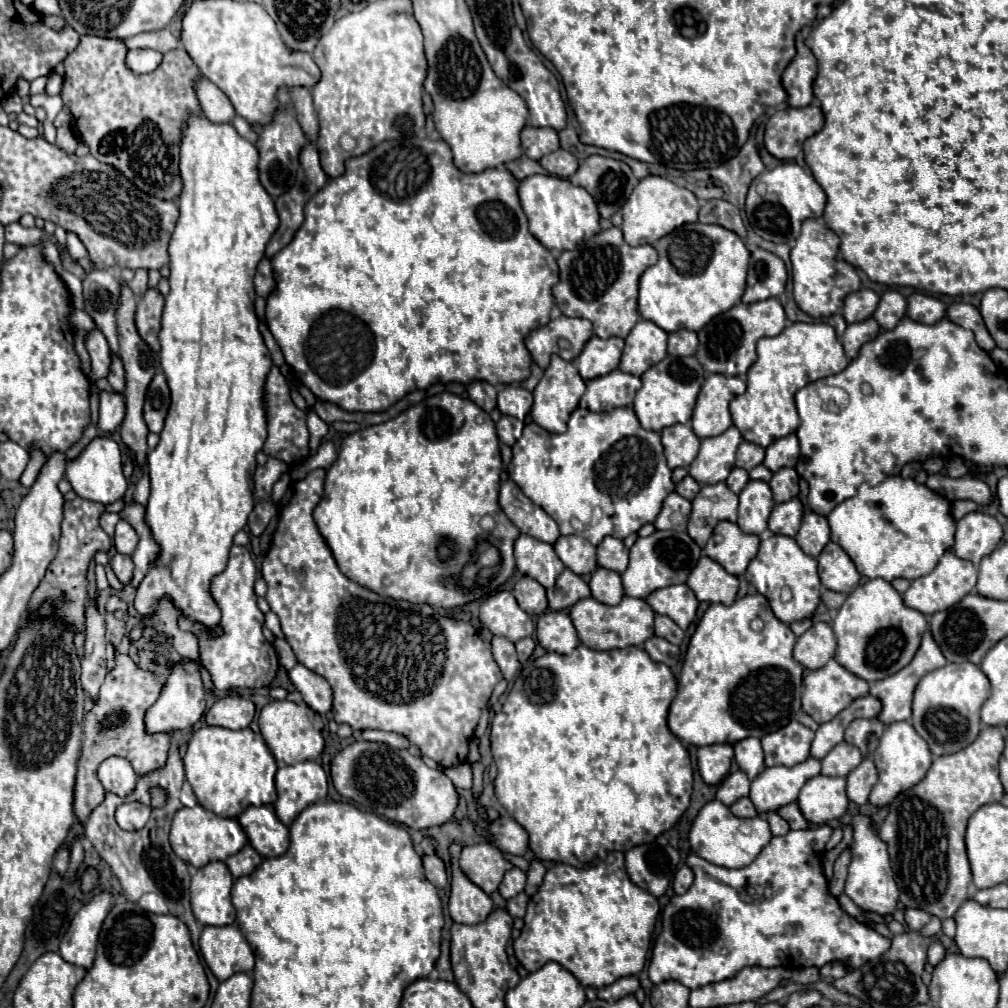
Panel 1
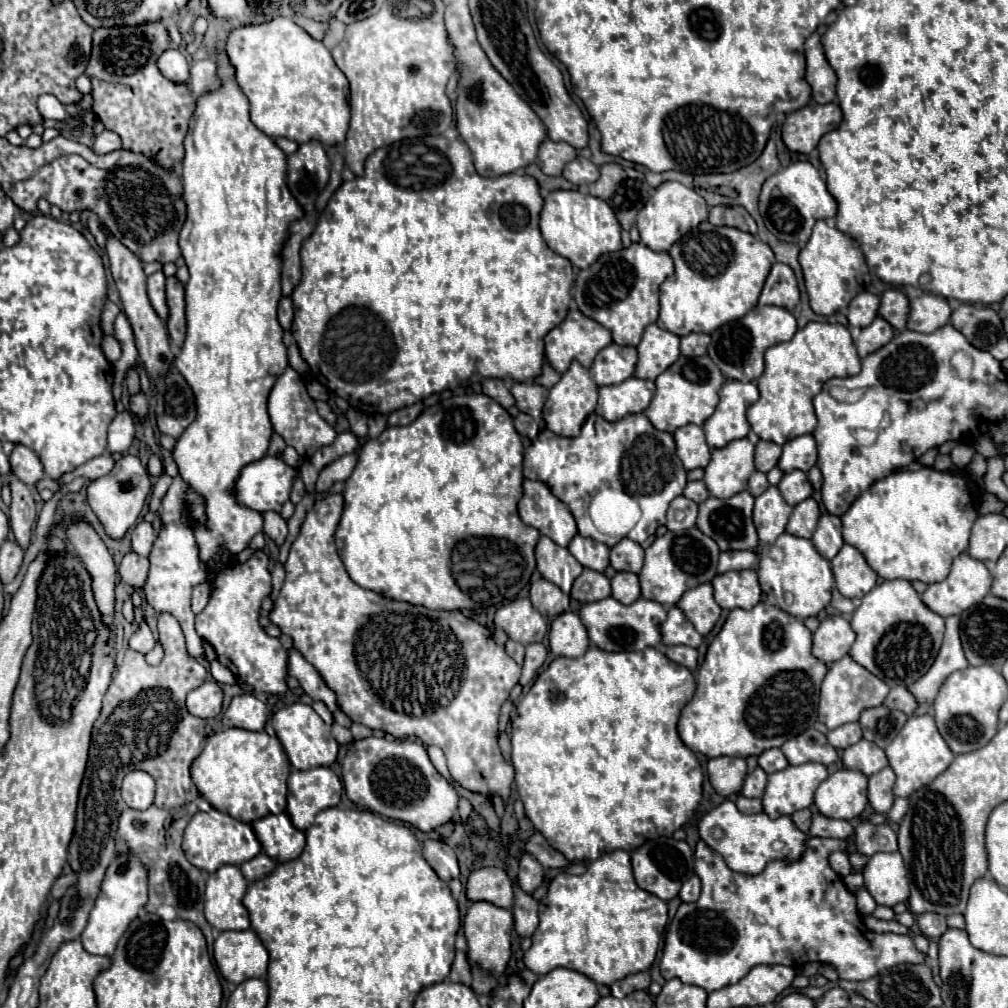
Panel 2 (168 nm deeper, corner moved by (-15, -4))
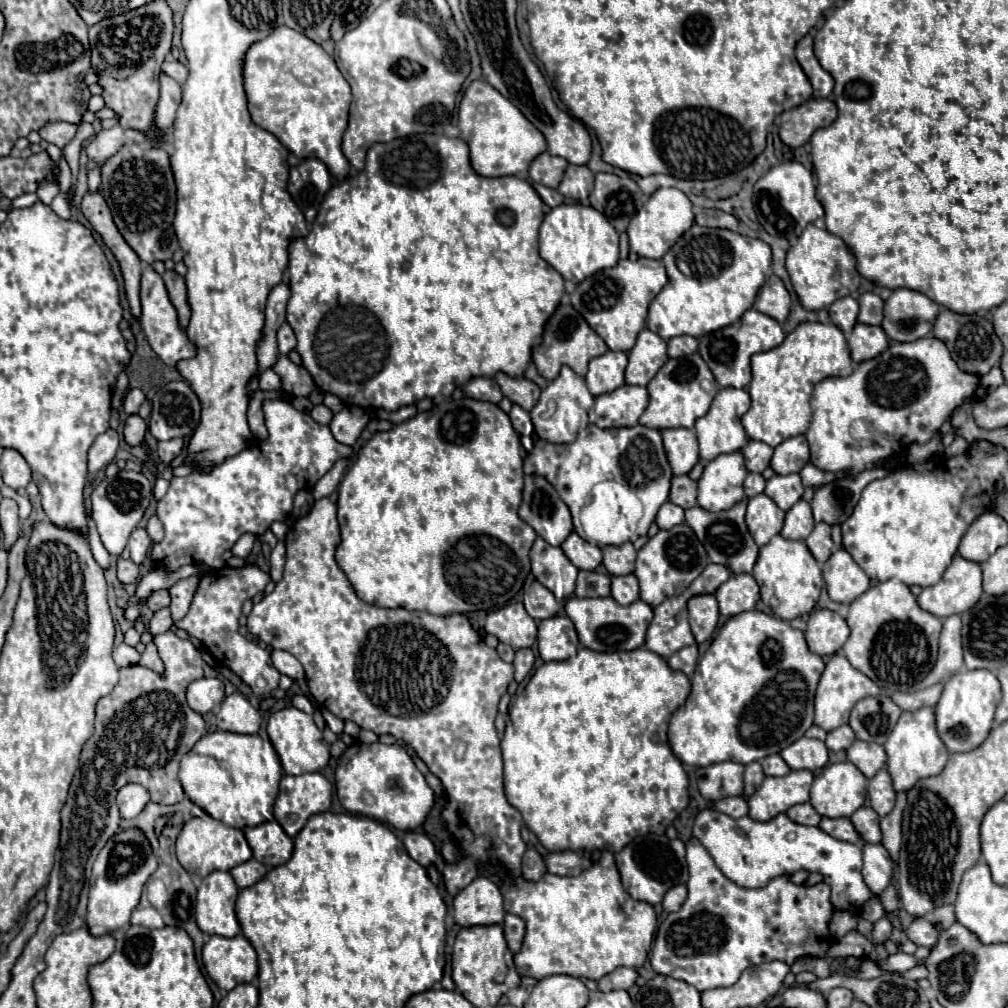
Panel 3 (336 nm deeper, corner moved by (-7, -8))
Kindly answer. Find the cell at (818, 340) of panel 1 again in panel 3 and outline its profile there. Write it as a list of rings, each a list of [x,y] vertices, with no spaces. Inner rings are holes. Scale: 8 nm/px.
[[[799,324],[785,340],[773,350],[751,356],[751,408],[741,418],[743,428],[751,440],[761,440],[777,446],[783,440],[803,434],[811,422],[809,398],[813,386],[829,376],[849,376],[853,360],[843,332],[835,324]]]

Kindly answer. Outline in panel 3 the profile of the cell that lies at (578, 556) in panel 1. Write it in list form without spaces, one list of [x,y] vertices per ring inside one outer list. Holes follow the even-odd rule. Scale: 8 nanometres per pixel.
[[[571,532],[569,538],[561,544],[563,552],[567,554],[567,558],[579,568],[579,570],[595,570],[601,560],[601,548],[595,544],[589,544],[587,540],[583,540],[577,532]]]

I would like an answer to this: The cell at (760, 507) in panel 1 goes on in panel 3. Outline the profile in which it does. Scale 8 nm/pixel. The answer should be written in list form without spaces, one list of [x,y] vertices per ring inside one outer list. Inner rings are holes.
[[[765,494],[749,498],[745,522],[757,546],[767,544],[775,534],[781,532],[785,520],[785,512]]]

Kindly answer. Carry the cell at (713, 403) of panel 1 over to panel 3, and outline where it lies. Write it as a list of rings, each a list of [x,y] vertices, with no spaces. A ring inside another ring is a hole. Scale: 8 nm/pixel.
[[[721,388],[709,408],[709,412],[695,422],[695,434],[699,440],[699,456],[703,460],[713,460],[719,454],[731,454],[739,452],[747,442],[747,434],[741,426],[741,416],[749,410],[751,398],[747,390],[737,390],[737,388]]]

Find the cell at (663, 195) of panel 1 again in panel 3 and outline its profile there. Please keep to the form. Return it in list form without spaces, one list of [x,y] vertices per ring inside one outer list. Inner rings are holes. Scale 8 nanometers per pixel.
[[[659,188],[655,194],[651,194],[649,202],[641,208],[641,212],[631,220],[631,224],[627,228],[629,246],[637,256],[661,260],[663,254],[691,226],[693,226],[693,204],[689,202],[689,198],[677,188]]]

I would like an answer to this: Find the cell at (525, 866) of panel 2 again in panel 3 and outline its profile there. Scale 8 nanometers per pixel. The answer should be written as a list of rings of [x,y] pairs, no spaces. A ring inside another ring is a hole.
[[[529,848],[523,856],[523,878],[535,882],[539,880],[543,874],[547,872],[547,866],[545,866],[545,860],[543,856],[535,850],[535,848]]]

